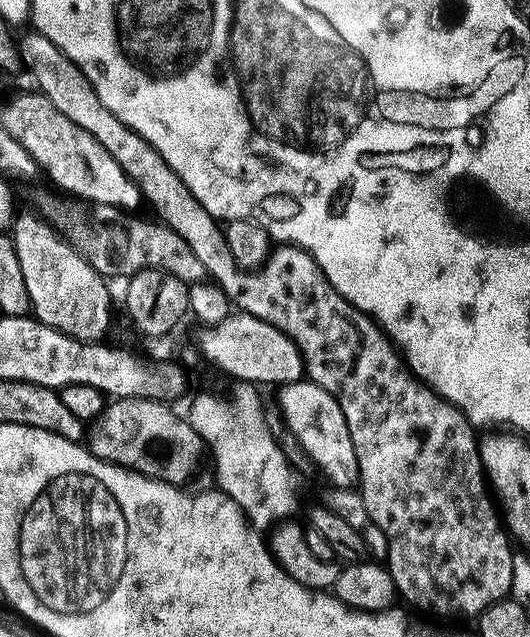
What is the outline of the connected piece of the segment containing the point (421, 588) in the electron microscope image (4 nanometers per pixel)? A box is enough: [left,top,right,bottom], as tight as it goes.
[18,32,513,619]

